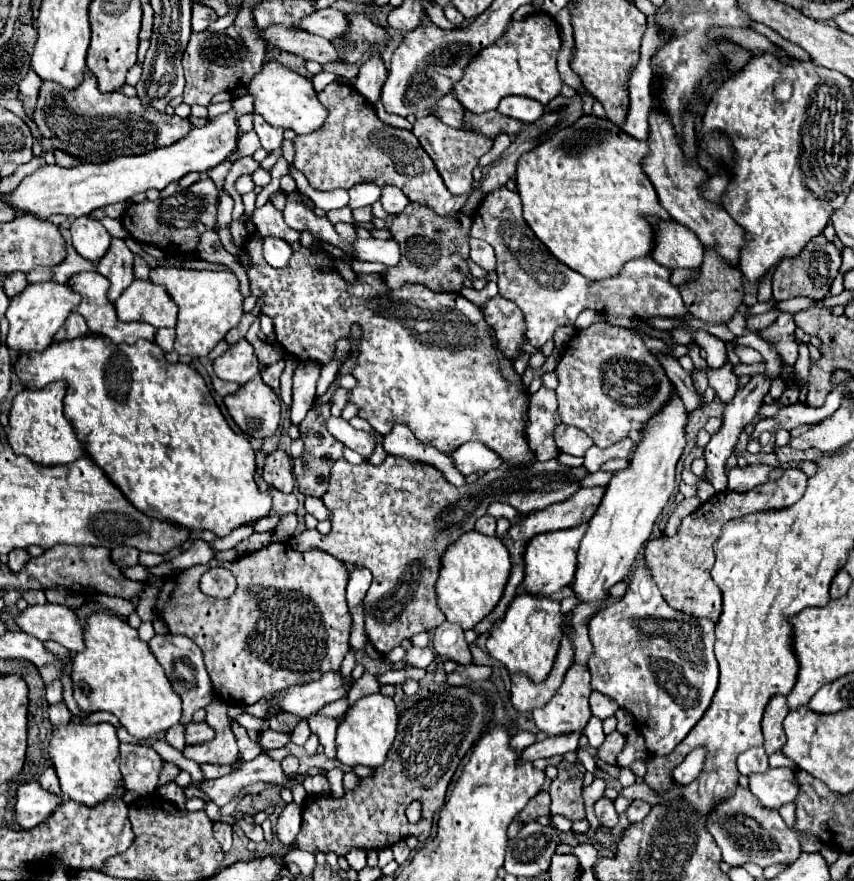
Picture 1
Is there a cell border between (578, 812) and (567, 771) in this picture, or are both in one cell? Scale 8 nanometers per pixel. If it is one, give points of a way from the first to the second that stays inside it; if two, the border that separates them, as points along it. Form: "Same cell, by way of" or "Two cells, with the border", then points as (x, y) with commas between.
Same cell, by way of (576, 790)

